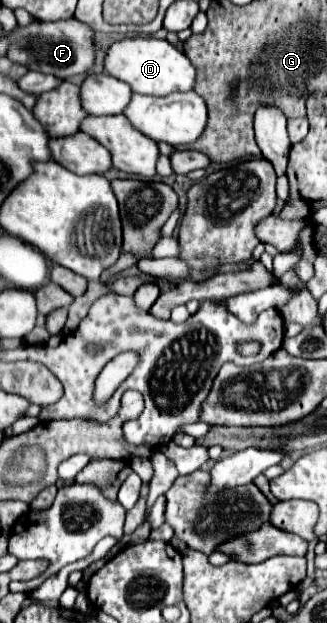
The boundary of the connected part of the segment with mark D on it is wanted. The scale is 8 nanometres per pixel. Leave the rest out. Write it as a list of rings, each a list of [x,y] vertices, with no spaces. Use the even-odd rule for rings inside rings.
[[[127,37],[121,41],[115,41],[103,59],[105,73],[111,77],[117,77],[119,81],[127,83],[133,93],[141,95],[169,95],[175,91],[189,91],[195,83],[195,67],[187,59],[185,53],[177,51],[169,41],[165,39],[153,39],[153,37]]]

